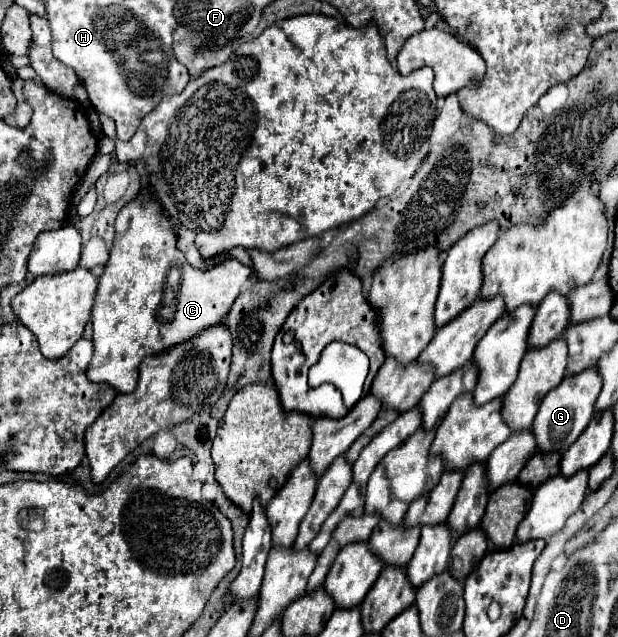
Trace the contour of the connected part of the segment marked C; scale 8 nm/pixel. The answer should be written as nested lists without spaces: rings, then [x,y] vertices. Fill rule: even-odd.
[[[149,192],[139,194],[135,202],[129,202],[117,218],[117,234],[113,242],[113,252],[105,266],[103,276],[99,278],[99,292],[95,298],[91,324],[93,324],[93,358],[87,366],[87,378],[91,382],[105,382],[121,394],[129,394],[137,384],[137,366],[145,356],[167,352],[169,348],[187,342],[193,336],[199,336],[211,326],[217,326],[229,314],[235,298],[239,296],[243,284],[251,276],[251,268],[241,264],[239,260],[223,260],[209,272],[201,272],[193,268],[183,252],[177,250],[175,228],[161,210],[157,210],[157,202],[149,198]]]

